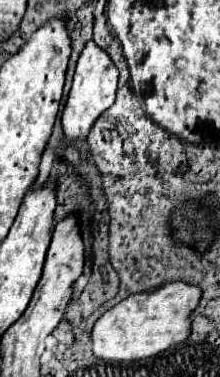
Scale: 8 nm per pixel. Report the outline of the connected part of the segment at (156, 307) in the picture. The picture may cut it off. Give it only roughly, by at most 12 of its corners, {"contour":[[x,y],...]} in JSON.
{"contour":[[171,282],[107,310],[103,360],[158,356],[191,334],[201,290]]}

